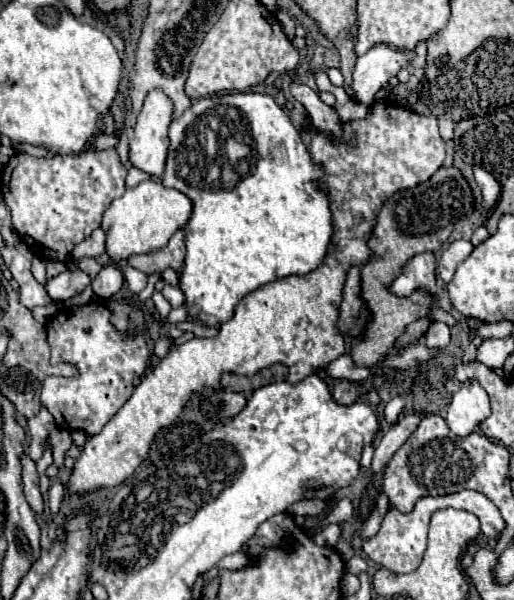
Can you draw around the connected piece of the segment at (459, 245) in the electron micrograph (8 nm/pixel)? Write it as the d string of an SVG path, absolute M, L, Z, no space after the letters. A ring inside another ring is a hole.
M454 240L440 256L438 260L438 272L442 272L444 282L450 282L454 276L454 270L460 262L464 262L472 254L474 246L470 240Z

